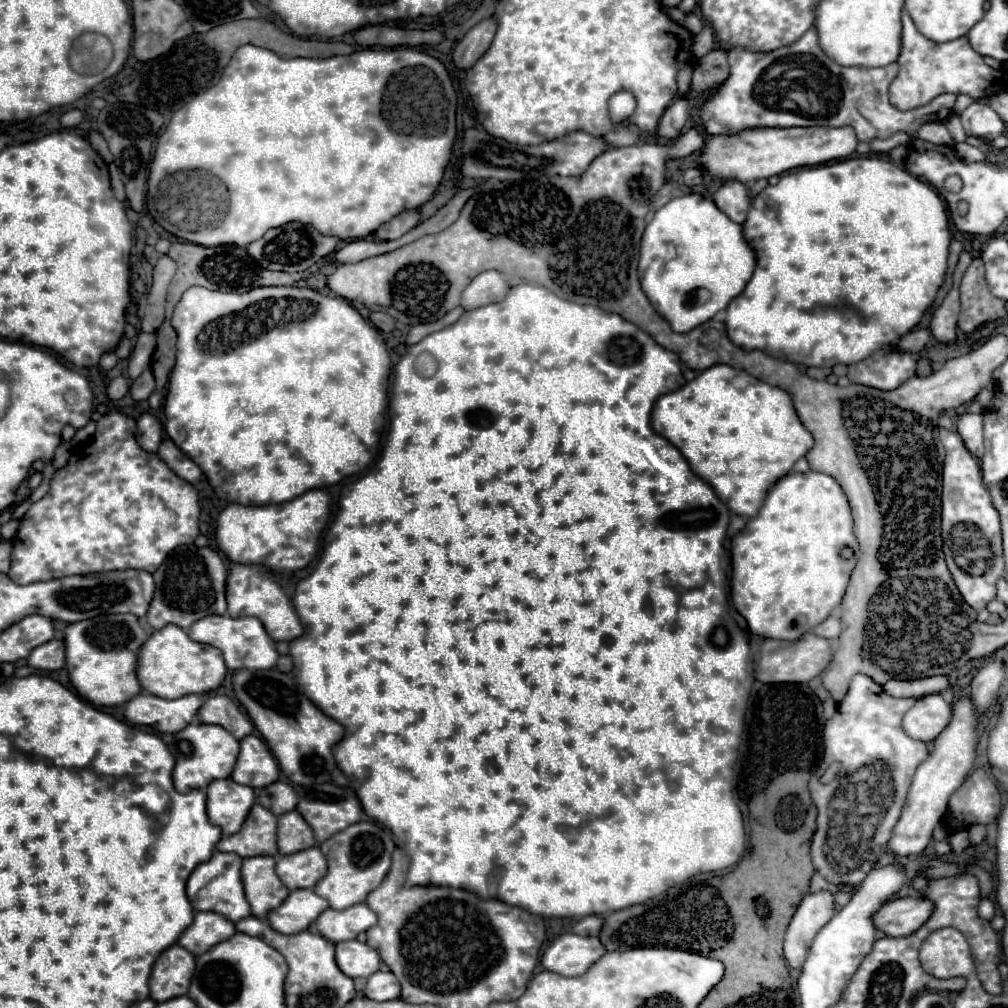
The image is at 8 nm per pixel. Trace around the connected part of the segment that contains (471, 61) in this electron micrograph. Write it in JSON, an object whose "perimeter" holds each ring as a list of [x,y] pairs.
{"perimeter":[[[486,18],[480,24],[476,24],[454,46],[454,52],[452,52],[454,64],[458,64],[462,70],[470,70],[476,64],[476,60],[490,48],[494,34],[496,34],[496,22],[494,22],[494,18]]]}

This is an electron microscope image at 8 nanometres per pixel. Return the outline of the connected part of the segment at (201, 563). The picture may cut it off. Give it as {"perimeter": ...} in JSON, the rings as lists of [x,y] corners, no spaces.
{"perimeter":[[[180,546],[168,556],[168,560],[164,560],[164,564],[160,564],[152,576],[156,582],[156,592],[146,616],[152,628],[158,630],[166,624],[188,628],[204,616],[226,614],[226,564],[212,548]]]}

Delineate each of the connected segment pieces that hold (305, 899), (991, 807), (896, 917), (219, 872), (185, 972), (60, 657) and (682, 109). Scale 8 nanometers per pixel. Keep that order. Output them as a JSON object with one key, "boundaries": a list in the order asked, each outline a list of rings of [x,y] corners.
{"boundaries":[[[[300,888],[292,890],[278,908],[268,912],[266,920],[276,932],[296,934],[306,930],[324,908],[328,908],[328,902],[322,896],[310,888]]],[[[974,770],[966,782],[952,794],[948,802],[948,814],[944,816],[944,826],[948,834],[956,830],[970,828],[972,824],[992,824],[996,822],[1002,808],[1000,790],[992,778],[982,770]]],[[[920,896],[920,898],[896,898],[886,902],[878,914],[874,916],[876,928],[882,930],[886,936],[908,936],[916,932],[930,916],[934,904]]],[[[214,852],[208,862],[202,862],[194,868],[186,882],[186,892],[188,900],[192,902],[194,910],[198,912],[218,912],[230,918],[232,922],[242,920],[244,916],[250,914],[250,904],[244,900],[244,888],[242,888],[242,878],[240,878],[240,866],[242,858],[236,856],[234,852]]],[[[180,944],[166,948],[152,968],[150,998],[154,996],[156,1002],[164,1002],[176,996],[184,996],[188,992],[192,972],[194,956],[186,948]]],[[[50,640],[38,648],[34,648],[28,656],[28,666],[38,668],[38,670],[46,670],[46,672],[54,672],[60,670],[66,662],[64,656],[64,642],[62,640]]],[[[676,98],[668,108],[666,112],[662,114],[660,118],[660,124],[658,124],[658,132],[660,132],[660,138],[670,142],[674,138],[680,136],[680,130],[684,124],[686,124],[686,118],[690,116],[690,104],[686,98]]]]}

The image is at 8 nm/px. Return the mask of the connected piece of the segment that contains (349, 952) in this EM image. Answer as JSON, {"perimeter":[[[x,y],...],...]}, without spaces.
{"perimeter":[[[358,940],[338,942],[336,944],[336,962],[338,968],[350,978],[368,978],[376,970],[380,970],[380,954],[368,944]]]}

